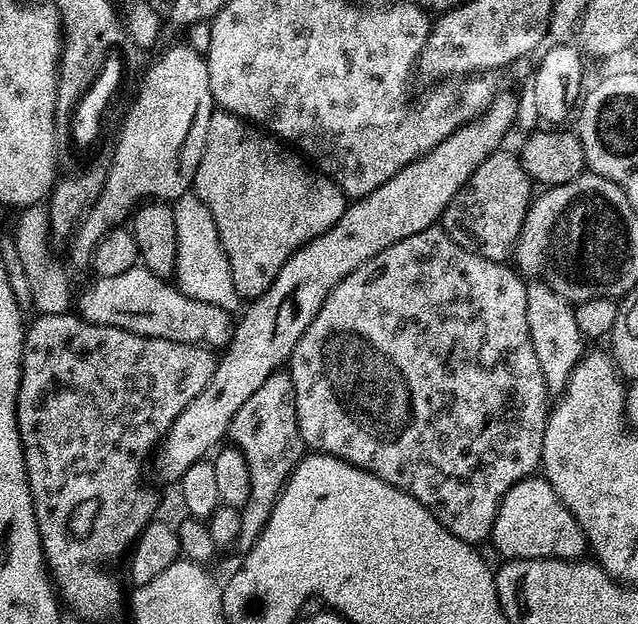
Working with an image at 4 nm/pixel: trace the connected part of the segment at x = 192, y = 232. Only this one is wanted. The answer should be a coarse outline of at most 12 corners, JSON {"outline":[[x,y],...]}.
{"outline":[[173,201],[177,287],[233,313],[240,304],[212,210]]}

